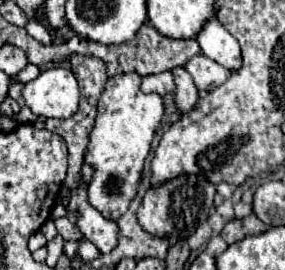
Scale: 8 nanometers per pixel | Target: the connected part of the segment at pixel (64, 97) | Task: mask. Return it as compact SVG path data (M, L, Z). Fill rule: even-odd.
M48 68L24 86L22 98L36 116L68 118L78 110L78 82L68 68Z

